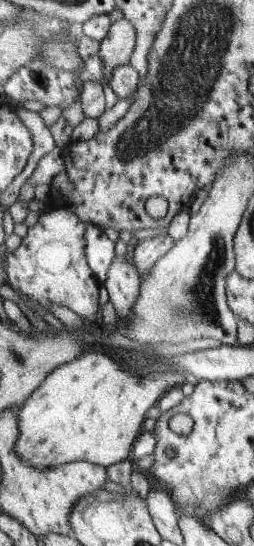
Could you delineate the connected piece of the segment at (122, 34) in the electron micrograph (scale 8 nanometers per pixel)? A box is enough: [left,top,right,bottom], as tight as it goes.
[101,18,137,83]

